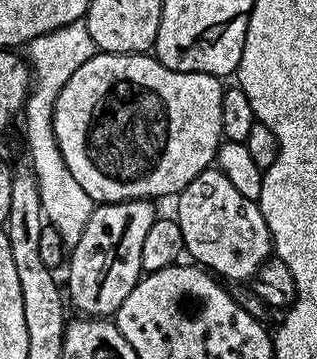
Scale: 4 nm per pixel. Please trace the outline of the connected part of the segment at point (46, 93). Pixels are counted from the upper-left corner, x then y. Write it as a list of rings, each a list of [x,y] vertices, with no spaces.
[[[78,22],[59,27],[40,37],[34,37],[26,45],[27,51],[30,90],[22,112],[24,139],[28,142],[27,158],[36,174],[38,197],[42,201],[45,220],[58,229],[58,233],[62,233],[64,246],[70,249],[78,245],[78,237],[82,237],[82,229],[86,229],[86,221],[90,221],[94,204],[92,198],[82,189],[82,185],[78,185],[77,179],[70,177],[70,169],[66,169],[66,161],[62,161],[62,153],[54,137],[52,118],[58,93],[62,93],[62,85],[66,85],[70,77],[74,77],[74,69],[78,69],[78,65],[90,61],[90,57],[97,54],[98,48],[96,42],[90,37],[87,26],[83,22]]]

